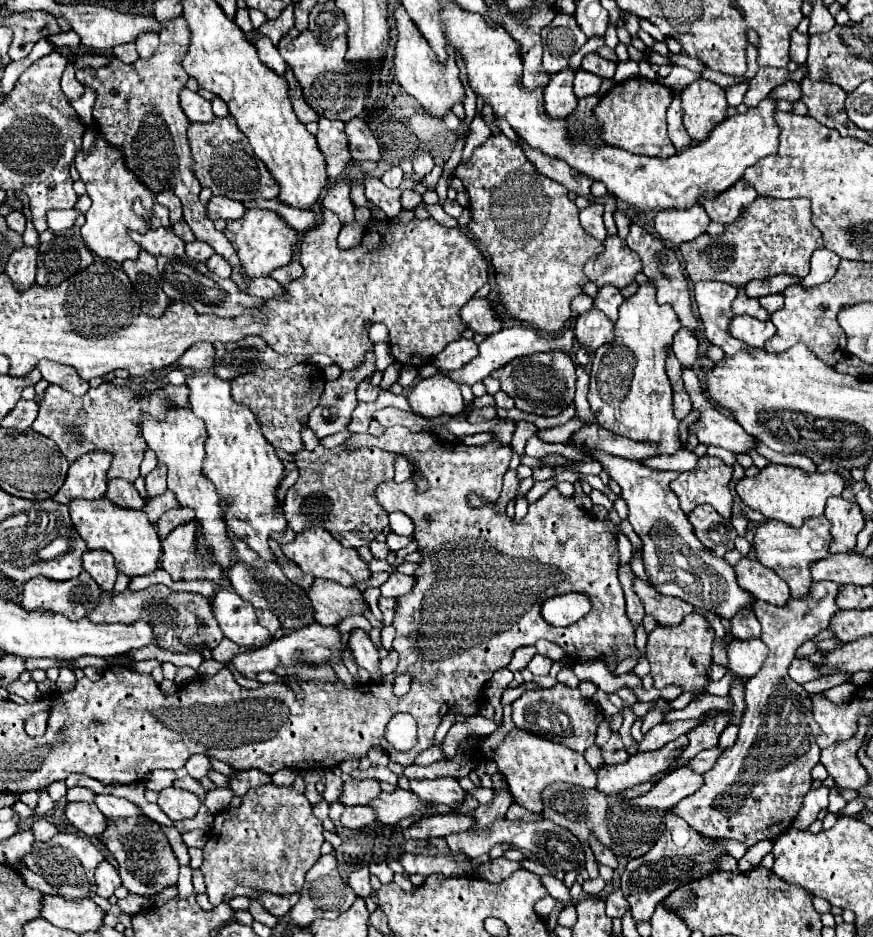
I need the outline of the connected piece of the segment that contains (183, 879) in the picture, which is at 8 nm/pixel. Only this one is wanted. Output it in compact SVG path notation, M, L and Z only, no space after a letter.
M180 866L180 878L178 878L178 900L184 900L188 898L192 892L194 892L194 886L192 886L192 868L190 866Z

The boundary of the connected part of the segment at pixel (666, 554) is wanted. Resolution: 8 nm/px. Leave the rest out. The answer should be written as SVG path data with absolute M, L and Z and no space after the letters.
M592 454L592 456L622 488L622 498L628 504L628 520L644 544L642 554L644 554L646 574L652 586L660 590L660 594L676 596L692 604L696 610L706 608L724 620L732 620L742 608L752 610L750 606L754 602L754 596L738 586L734 568L728 562L724 562L724 558L708 550L696 538L688 516L678 506L678 498L670 490L670 482L680 472L654 470L640 462L616 458L610 454Z

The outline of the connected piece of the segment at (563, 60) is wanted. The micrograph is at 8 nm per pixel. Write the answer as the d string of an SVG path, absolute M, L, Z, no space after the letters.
M556 14L554 20L542 28L542 46L544 46L544 70L554 76L556 72L568 66L568 60L586 44L586 36L576 24L574 16Z

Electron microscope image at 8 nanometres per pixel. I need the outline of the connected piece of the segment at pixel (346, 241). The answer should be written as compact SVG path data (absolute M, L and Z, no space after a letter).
M358 222L350 224L350 226L344 226L340 230L340 236L338 236L338 242L340 242L340 248L342 250L348 250L348 248L354 248L362 242L362 236L364 236L364 230L358 226Z

